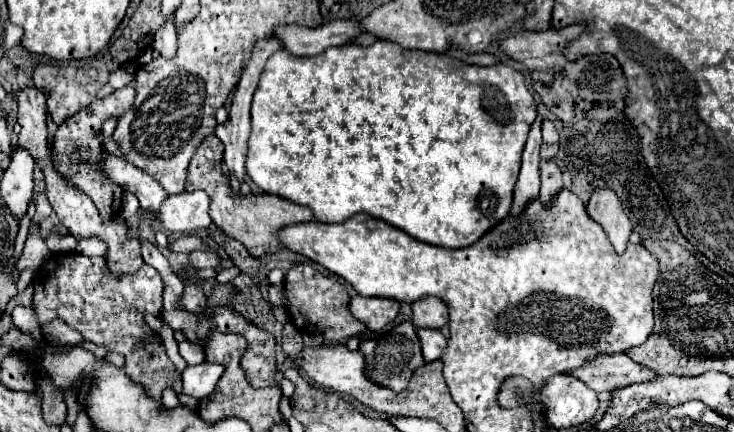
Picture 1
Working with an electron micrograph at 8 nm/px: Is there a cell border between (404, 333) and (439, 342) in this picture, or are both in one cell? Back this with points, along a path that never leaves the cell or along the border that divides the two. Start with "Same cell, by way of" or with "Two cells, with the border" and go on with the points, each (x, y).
Two cells, with the border (417, 329), (418, 338), (420, 338), (422, 354), (425, 363)

